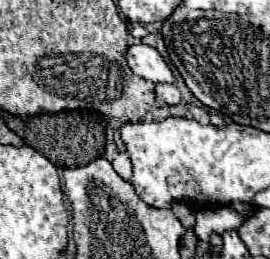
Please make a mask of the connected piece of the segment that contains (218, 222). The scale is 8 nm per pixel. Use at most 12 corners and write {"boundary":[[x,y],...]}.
{"boundary":[[230,208],[196,214],[196,236],[238,230],[244,216]]}

